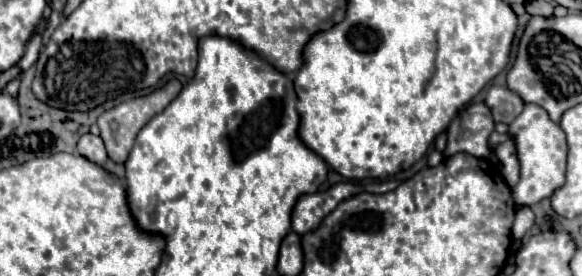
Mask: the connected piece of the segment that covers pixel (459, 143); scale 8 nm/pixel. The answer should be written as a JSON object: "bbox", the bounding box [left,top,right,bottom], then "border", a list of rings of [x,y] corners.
{"bbox":[443,102,495,158],"border":[[[483,102],[469,104],[447,128],[447,146],[443,156],[451,158],[459,152],[475,158],[488,158],[487,138],[493,132],[495,122],[489,108]]]}

